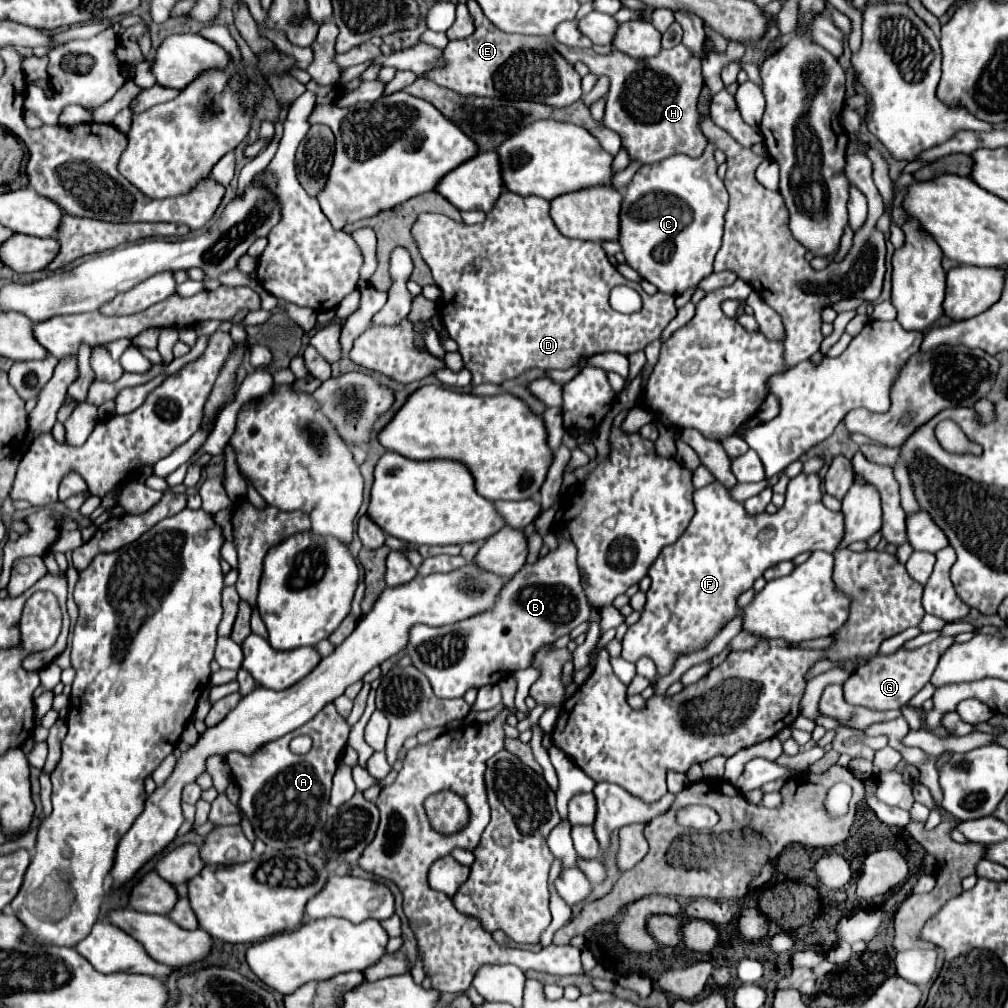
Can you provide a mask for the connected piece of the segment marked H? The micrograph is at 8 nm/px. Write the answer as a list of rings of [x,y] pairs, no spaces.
[[[549,39],[549,43],[553,49],[557,49],[557,53],[563,55],[567,63],[583,61],[591,73],[607,75],[611,79],[611,87],[605,101],[603,123],[607,129],[615,131],[621,137],[621,145],[629,153],[629,161],[639,161],[645,165],[645,163],[663,161],[677,153],[689,157],[699,157],[703,153],[707,145],[707,137],[703,137],[703,131],[699,129],[699,113],[697,113],[697,97],[703,87],[701,59],[695,57],[683,43],[679,43],[673,49],[661,49],[659,57],[649,57],[643,61],[635,57],[627,57],[625,53],[617,53],[615,49],[611,55],[597,55],[593,49],[573,49],[573,47],[559,45],[555,39]]]

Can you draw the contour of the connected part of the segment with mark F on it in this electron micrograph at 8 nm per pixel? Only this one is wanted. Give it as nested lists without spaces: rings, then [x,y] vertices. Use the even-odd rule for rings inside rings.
[[[799,473],[795,479],[789,481],[787,487],[787,501],[783,509],[777,513],[759,513],[759,515],[747,515],[743,511],[743,505],[733,501],[727,493],[727,489],[715,481],[703,489],[697,489],[693,495],[695,501],[695,515],[685,529],[685,533],[673,543],[667,545],[657,561],[649,569],[651,587],[647,591],[647,603],[641,613],[641,619],[631,625],[623,637],[623,651],[621,657],[629,663],[637,663],[639,657],[647,655],[655,661],[657,673],[667,675],[673,669],[673,663],[679,655],[691,653],[693,649],[701,649],[721,627],[737,615],[737,597],[751,589],[755,579],[763,575],[767,567],[777,565],[779,561],[789,561],[805,551],[817,551],[823,549],[827,553],[833,553],[839,543],[845,537],[845,521],[843,513],[829,511],[821,503],[821,479],[811,473]]]

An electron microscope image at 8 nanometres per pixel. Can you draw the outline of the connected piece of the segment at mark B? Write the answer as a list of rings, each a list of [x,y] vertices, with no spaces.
[[[555,533],[555,537],[559,547],[531,565],[523,565],[523,569],[503,585],[497,605],[487,613],[443,627],[415,625],[411,629],[407,655],[413,659],[413,665],[427,675],[437,697],[457,699],[469,689],[495,685],[513,671],[531,667],[541,647],[555,643],[589,619],[589,605],[575,561],[577,549],[563,535]]]

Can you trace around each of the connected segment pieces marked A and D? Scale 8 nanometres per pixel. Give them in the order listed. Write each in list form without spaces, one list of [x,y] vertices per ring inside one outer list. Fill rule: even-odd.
[[[331,703],[325,705],[321,713],[315,715],[309,723],[285,735],[285,739],[265,743],[253,755],[229,753],[225,757],[227,765],[231,767],[233,781],[241,791],[237,805],[247,815],[255,835],[265,845],[269,845],[271,849],[303,847],[311,839],[311,835],[323,827],[323,823],[327,821],[331,779],[337,769],[339,753],[347,745],[347,735],[349,725]],[[297,735],[309,735],[313,739],[309,753],[293,755],[289,751],[289,741]]]
[[[503,193],[503,197],[495,201],[495,209],[491,209],[485,221],[477,225],[459,225],[445,215],[423,213],[413,225],[413,237],[433,273],[435,283],[443,291],[439,311],[449,337],[459,345],[465,367],[473,373],[471,385],[501,385],[503,381],[515,379],[531,367],[543,371],[569,369],[581,357],[607,351],[629,357],[631,353],[637,353],[651,341],[659,339],[665,325],[677,313],[675,297],[661,291],[647,295],[639,283],[627,281],[623,275],[619,275],[607,261],[601,243],[563,237],[549,217],[549,203],[541,197]],[[615,285],[633,287],[643,299],[643,309],[631,315],[613,311],[607,299]]]

